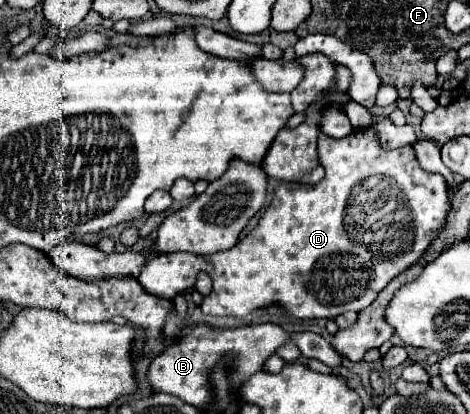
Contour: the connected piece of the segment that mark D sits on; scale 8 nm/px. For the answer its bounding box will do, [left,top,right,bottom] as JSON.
[139,129,451,319]

